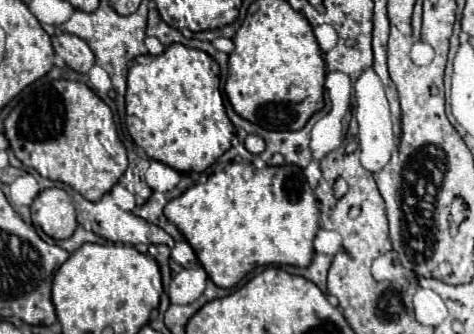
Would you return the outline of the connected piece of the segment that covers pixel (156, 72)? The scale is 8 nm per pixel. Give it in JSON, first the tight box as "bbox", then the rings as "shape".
{"bbox":[125,43,233,173],"shape":[[[181,43],[169,45],[161,55],[139,55],[129,69],[126,89],[125,125],[133,141],[145,149],[149,159],[161,161],[179,173],[205,171],[229,147],[233,139],[233,123],[229,121],[220,90],[220,68],[205,51],[189,49]]]}

